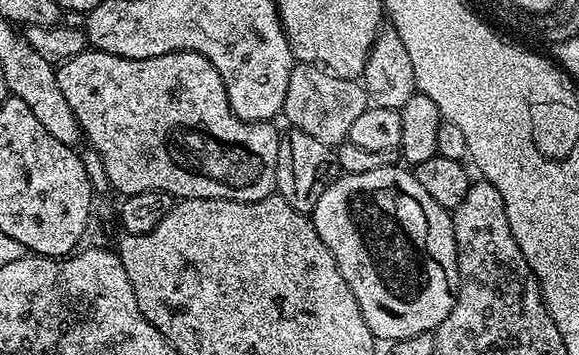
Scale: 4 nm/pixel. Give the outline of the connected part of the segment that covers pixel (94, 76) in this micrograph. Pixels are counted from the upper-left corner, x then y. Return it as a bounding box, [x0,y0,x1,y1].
[55,47,281,201]

